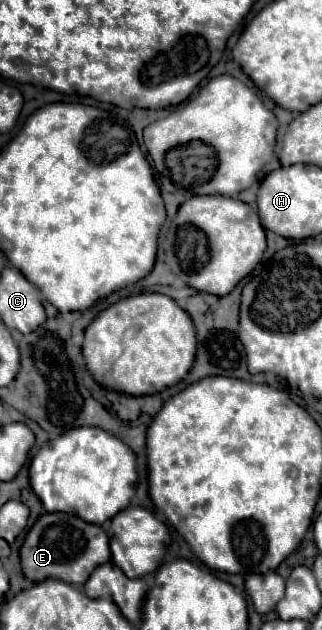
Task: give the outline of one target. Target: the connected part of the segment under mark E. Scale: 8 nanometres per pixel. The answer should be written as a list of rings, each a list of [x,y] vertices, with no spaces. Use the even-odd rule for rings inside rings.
[[[64,512],[42,514],[20,548],[20,560],[24,576],[32,582],[58,578],[68,584],[84,584],[96,566],[110,562],[108,536],[100,526],[82,522],[80,518]]]

